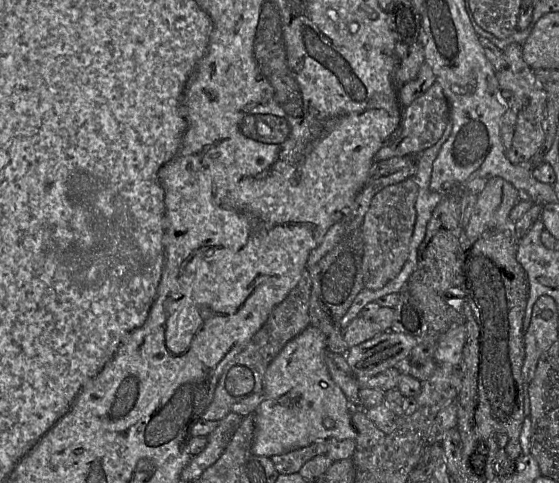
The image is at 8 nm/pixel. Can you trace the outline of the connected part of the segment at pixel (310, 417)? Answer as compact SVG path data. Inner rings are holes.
M309 325L287 342L273 359L264 375L265 400L253 413L256 427L252 455L270 458L318 441L356 439L357 432L351 421L354 406L330 376L328 354L324 334L317 327ZM325 418L332 418L335 426L326 429L323 424Z

